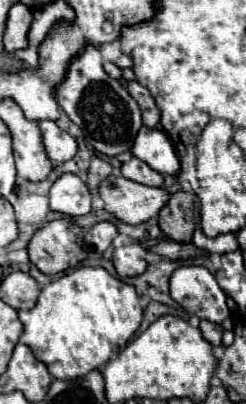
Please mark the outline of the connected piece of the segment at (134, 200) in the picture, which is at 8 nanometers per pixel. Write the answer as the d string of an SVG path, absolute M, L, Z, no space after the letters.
M108 176L108 180L100 184L100 198L106 202L106 210L118 220L142 224L158 216L170 194L164 188L138 184L124 176Z

